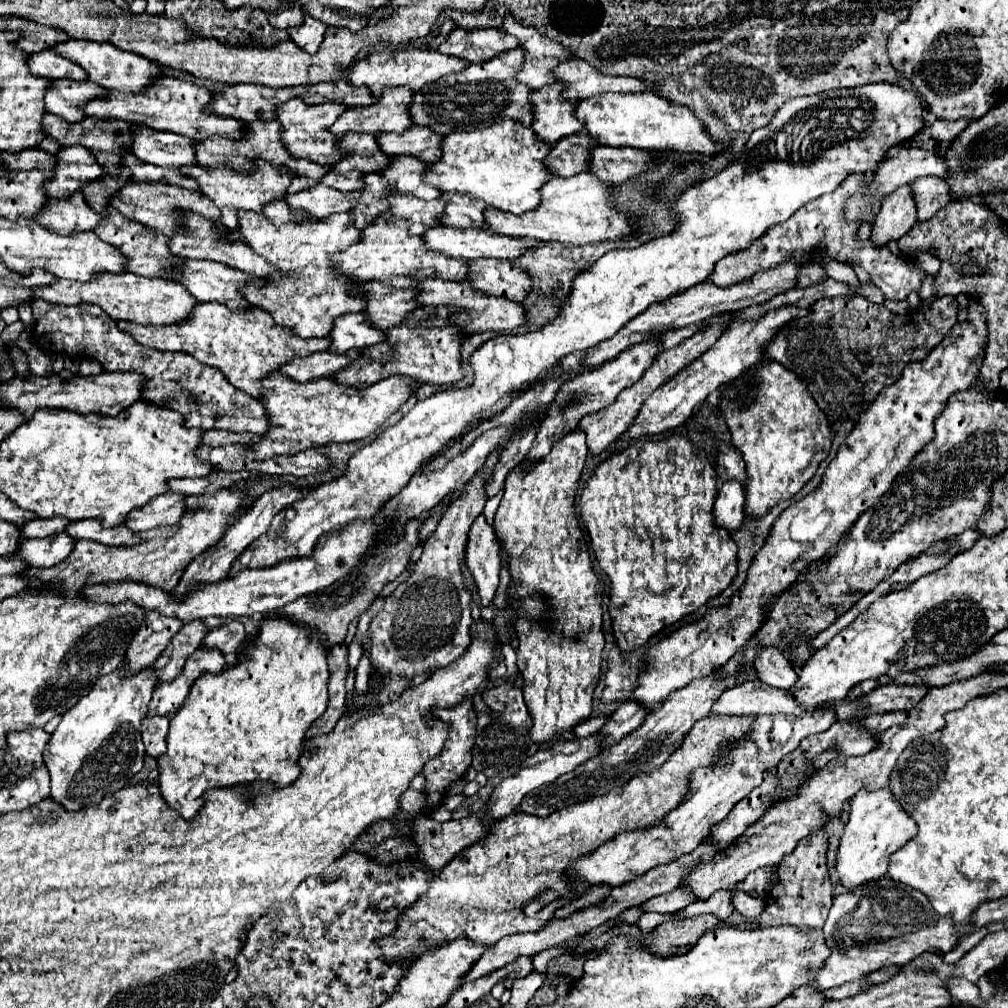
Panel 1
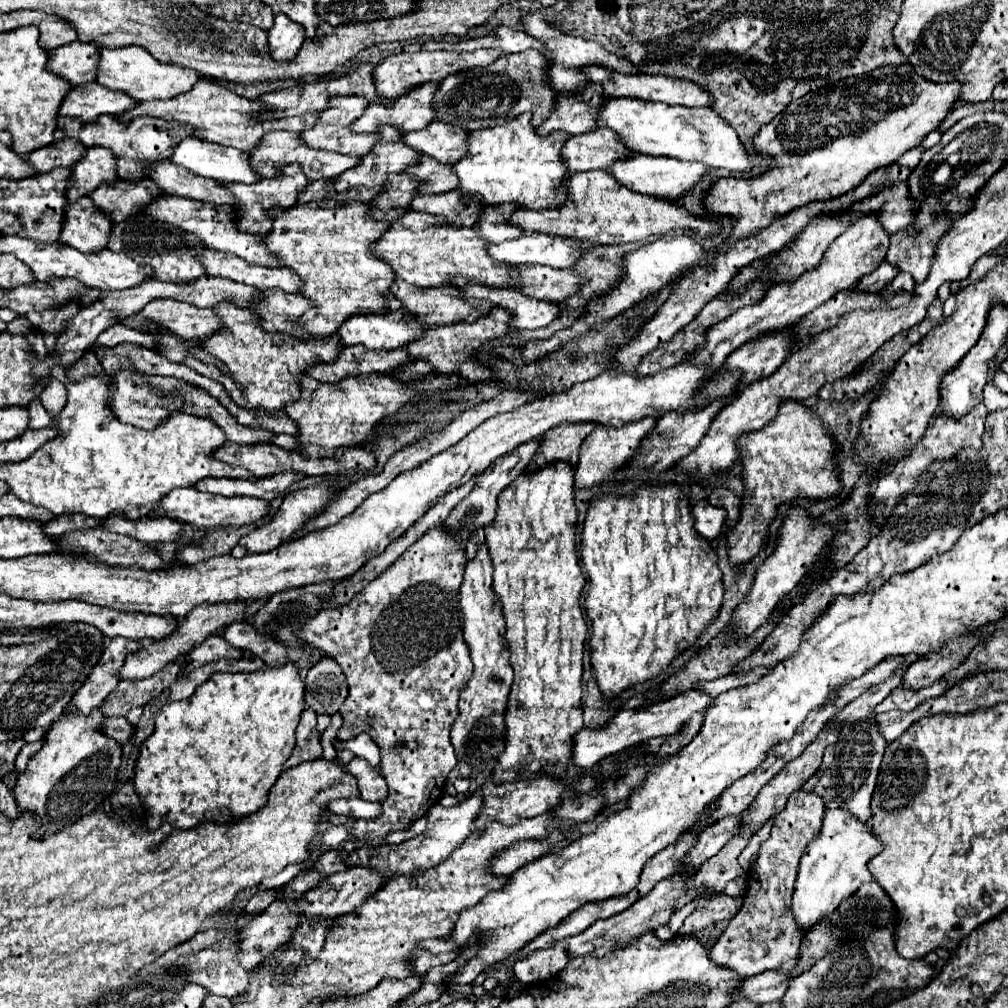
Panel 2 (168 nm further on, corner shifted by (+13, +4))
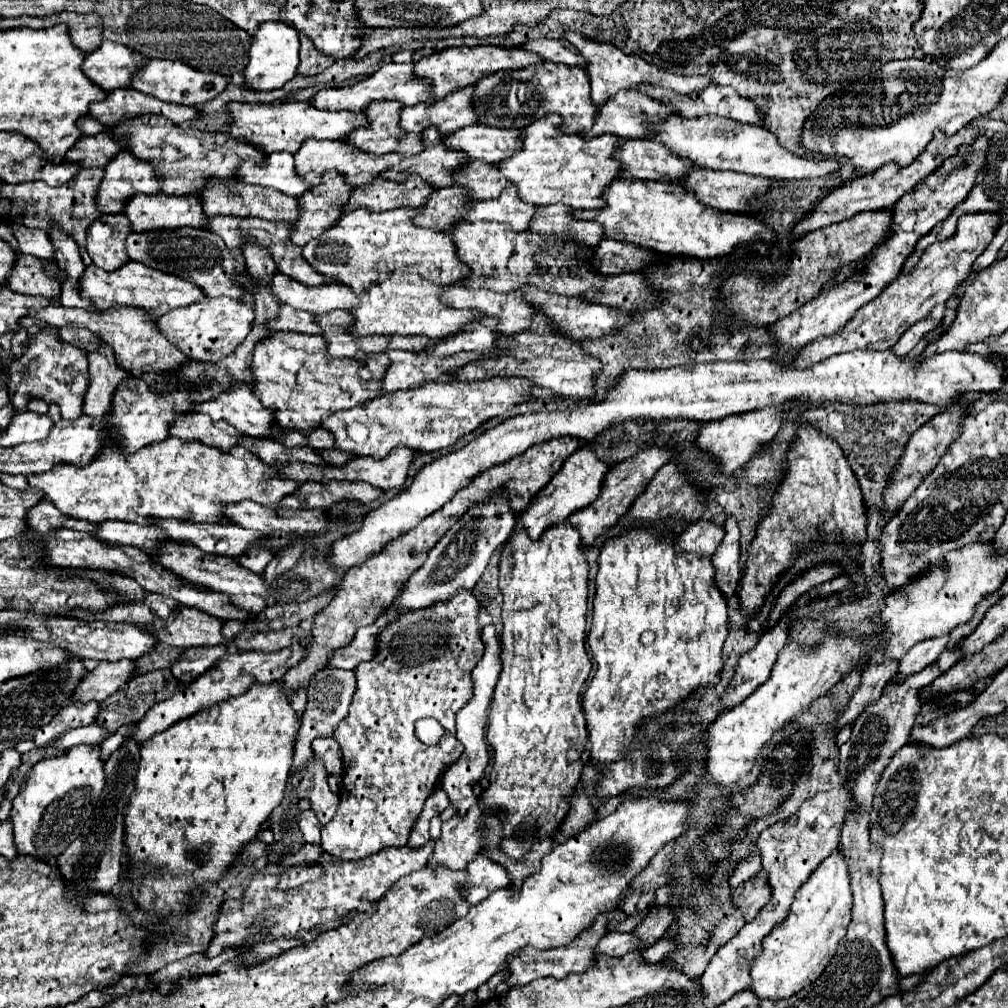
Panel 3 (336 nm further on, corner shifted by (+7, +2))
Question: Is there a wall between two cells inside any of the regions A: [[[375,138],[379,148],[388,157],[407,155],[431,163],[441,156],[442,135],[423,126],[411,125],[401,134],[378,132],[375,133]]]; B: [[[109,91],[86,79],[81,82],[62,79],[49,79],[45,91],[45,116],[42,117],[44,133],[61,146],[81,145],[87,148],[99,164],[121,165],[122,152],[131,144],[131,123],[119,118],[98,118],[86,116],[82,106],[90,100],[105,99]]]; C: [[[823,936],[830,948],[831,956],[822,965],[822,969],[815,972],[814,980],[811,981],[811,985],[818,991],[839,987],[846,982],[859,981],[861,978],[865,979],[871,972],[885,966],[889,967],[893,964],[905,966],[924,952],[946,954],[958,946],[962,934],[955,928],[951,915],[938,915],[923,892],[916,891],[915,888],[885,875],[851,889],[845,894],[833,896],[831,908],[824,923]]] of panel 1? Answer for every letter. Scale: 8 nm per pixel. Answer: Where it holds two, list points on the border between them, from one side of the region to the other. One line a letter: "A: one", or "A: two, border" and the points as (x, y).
A: one
B: two, border (46, 113), (53, 113), (71, 122), (86, 116)
C: one

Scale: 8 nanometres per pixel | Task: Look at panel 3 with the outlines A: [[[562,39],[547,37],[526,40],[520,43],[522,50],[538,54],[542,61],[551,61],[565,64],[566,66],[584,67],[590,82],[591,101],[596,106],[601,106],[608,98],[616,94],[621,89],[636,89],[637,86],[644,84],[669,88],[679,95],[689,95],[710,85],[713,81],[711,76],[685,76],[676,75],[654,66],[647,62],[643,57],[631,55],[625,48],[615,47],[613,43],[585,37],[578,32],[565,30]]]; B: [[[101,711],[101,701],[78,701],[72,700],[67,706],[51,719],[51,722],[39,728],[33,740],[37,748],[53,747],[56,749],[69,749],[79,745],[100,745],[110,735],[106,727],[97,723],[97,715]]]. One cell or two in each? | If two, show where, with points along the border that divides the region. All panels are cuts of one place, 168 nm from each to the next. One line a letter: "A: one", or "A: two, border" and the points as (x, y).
A: two, border (563, 39), (583, 58), (585, 62), (584, 67)
B: two, border (96, 721), (69, 729), (55, 737), (48, 746)

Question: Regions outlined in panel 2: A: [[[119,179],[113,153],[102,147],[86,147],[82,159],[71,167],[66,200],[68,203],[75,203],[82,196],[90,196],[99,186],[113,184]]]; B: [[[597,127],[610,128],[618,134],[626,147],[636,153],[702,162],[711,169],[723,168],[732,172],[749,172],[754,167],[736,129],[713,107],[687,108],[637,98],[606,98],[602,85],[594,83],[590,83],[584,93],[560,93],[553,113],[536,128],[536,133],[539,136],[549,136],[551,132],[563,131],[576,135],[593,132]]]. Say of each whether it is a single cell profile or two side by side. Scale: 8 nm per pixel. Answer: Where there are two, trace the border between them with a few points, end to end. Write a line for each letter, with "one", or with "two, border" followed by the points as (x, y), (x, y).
A: one
B: two, border (607, 98), (597, 109), (598, 126)

